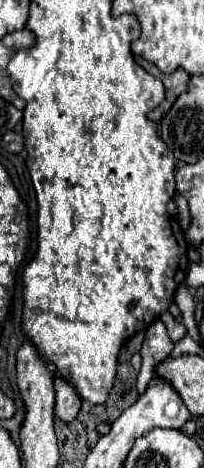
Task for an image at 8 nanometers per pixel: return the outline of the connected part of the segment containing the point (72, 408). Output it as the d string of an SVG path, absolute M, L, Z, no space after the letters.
M57 376L55 378L55 396L57 396L57 404L55 404L57 418L61 418L63 422L71 422L81 410L83 400L81 400L79 392L67 378Z

